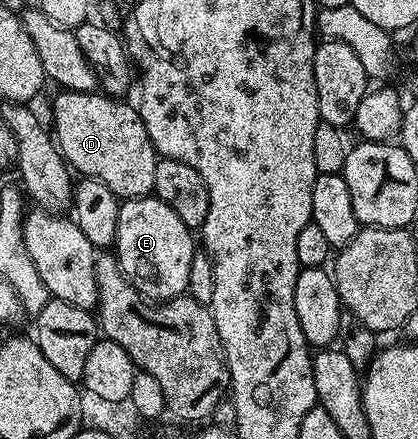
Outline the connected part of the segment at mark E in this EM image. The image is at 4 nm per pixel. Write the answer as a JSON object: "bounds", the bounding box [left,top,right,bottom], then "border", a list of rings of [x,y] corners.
{"bounds":[113,196,197,302],"border":[[[157,196],[132,197],[119,206],[117,235],[113,252],[128,283],[148,302],[171,301],[187,293],[189,267],[197,251],[193,231],[177,219],[173,207],[161,203]]]}

